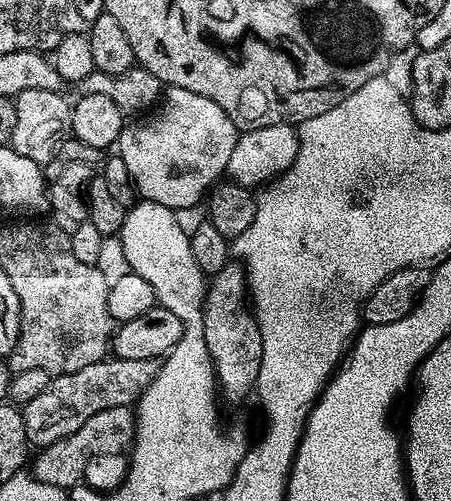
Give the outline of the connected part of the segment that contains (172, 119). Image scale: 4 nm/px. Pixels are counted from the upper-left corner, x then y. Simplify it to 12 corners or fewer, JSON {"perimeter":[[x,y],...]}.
{"perimeter":[[169,87],[123,125],[116,154],[145,201],[201,203],[240,131],[220,104]]}

